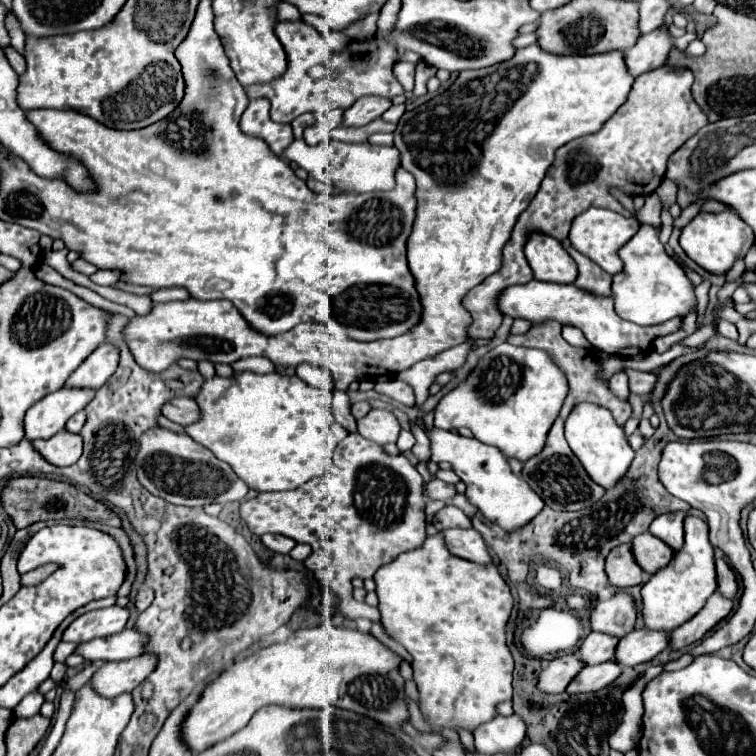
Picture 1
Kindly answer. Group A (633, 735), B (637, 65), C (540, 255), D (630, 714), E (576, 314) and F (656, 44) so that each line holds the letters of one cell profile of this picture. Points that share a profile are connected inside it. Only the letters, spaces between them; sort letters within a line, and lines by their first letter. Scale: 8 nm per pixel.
A D
B F
C
E

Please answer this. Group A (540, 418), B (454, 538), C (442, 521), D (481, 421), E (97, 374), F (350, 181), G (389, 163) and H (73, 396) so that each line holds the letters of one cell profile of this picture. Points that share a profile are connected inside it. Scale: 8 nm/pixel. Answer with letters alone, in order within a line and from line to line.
A D
B
C
E
F G
H

